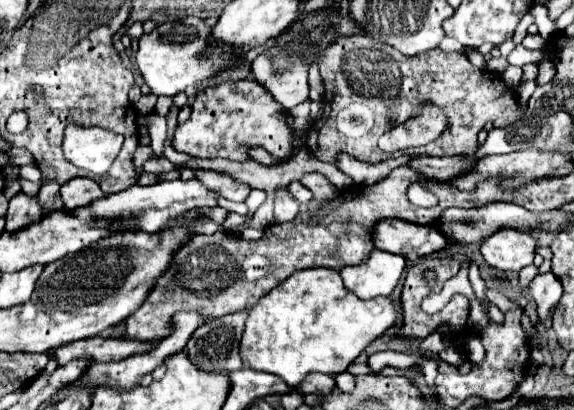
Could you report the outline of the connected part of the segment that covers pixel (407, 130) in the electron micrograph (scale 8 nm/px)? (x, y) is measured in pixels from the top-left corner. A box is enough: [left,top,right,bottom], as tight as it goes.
[378,104,447,154]

